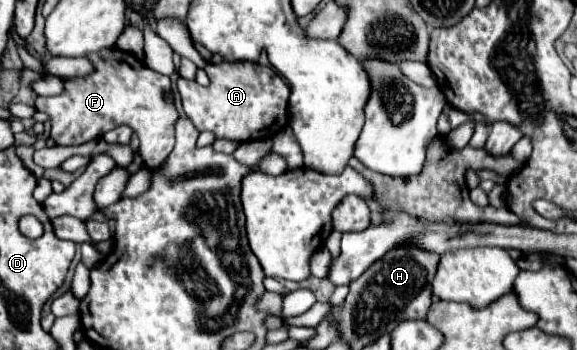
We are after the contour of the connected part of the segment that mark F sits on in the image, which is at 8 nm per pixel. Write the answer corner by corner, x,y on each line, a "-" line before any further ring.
115,45
109,49
101,49
97,53
89,53
87,59
93,63
91,75
65,79
65,91
61,95
37,97
37,101
35,101
37,111
45,111
51,117
51,125
53,125
51,139
57,145
81,145
81,143
87,143
91,139
99,139
103,133
115,129
117,125
129,125
141,139
141,157
143,157
145,167
161,165
175,145
173,125
175,125
175,119
179,117
175,105
163,101
163,91
171,87
169,77
149,69
139,59
137,59
137,63
133,63
133,55
127,51
119,51

